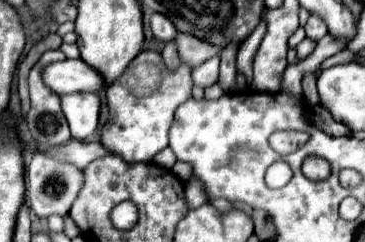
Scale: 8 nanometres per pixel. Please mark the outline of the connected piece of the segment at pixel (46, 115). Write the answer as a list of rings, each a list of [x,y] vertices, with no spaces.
[[[61,49],[45,51],[39,63],[29,73],[29,93],[31,93],[31,109],[27,113],[27,129],[31,137],[43,147],[55,147],[67,143],[71,139],[67,119],[59,107],[59,95],[45,87],[41,79],[41,71],[47,63],[63,61],[65,53]]]

